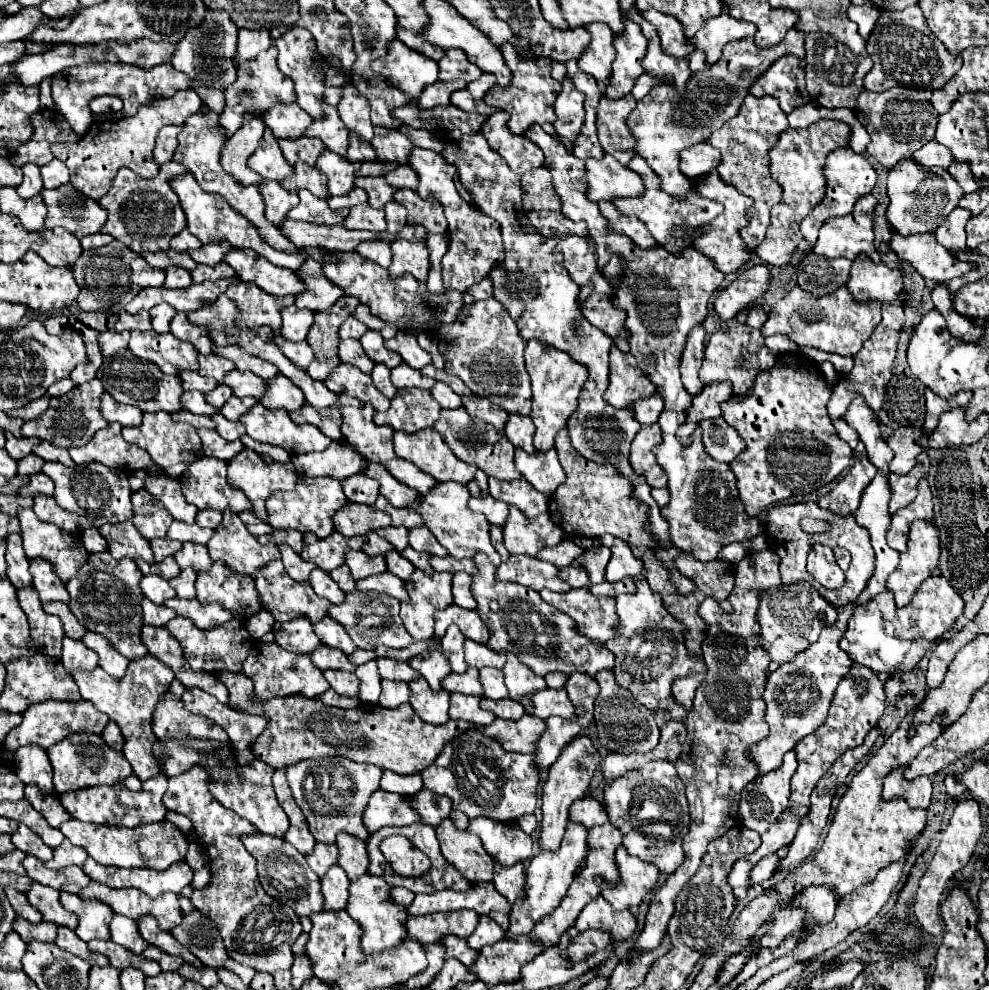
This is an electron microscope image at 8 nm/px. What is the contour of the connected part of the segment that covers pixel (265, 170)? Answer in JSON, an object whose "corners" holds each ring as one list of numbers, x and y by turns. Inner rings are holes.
{"corners":[[265,129,263,139,257,147,257,151,253,153,253,157,249,157,247,165,259,173,263,179,271,179,271,181,283,181,293,177,293,167,287,165,281,147,275,139,275,135,271,133,271,129]]}

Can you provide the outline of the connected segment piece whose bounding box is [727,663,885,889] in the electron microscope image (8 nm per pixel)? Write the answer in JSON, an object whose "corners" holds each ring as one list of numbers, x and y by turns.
{"corners":[[853,663,849,673,841,679,841,683,837,685,835,689,835,695,833,695,833,701,831,701,831,709,829,709,829,715,825,719,825,723,811,735,803,737,803,741,799,741,799,745,795,745,795,751,797,751,797,771,795,775,791,777,791,799,789,799,789,805,787,809,781,813,781,817,761,835,761,847,751,853,751,857,747,859,739,859,731,873,729,873,729,885,733,889,737,887,743,887,743,889,749,889,751,887,751,869,755,865,755,861,763,859,765,855,771,855,775,853,777,849,785,847,785,845,791,845,795,833,797,833,797,827,799,827,799,821,803,815,807,815,809,811,809,795,811,791,815,789,817,781,825,775,825,771,833,765,833,761,837,757,841,757,847,749,853,749,857,745,863,743,865,735,869,733,869,729,873,729,877,725,877,721,881,719,883,715,883,709,885,709,885,691,883,691,885,683,877,677,877,673,873,673,871,669,865,669,861,667,859,663]]}

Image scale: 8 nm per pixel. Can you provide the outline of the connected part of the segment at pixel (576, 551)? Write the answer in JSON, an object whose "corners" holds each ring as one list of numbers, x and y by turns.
{"corners":[[563,537,559,545,551,547,551,549,543,549,537,553,537,559,543,559,543,561,549,561,553,563,555,567,563,567,563,565,569,565,573,559,577,559,579,555,583,553,583,549,579,545,575,545,571,541,571,537]]}

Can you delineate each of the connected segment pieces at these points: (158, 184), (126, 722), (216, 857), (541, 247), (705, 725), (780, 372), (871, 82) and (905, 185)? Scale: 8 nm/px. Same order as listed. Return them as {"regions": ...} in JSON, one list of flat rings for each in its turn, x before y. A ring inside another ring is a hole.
{"regions":[[[175,161,161,165,161,171,153,179,141,179,139,175,131,173,129,169,119,169,107,195,103,199,99,199,99,205,109,215,101,233,113,235,117,241,127,245,135,253,145,253,145,251,155,253,155,251,169,249,171,237,187,227,185,213,179,205,179,199,173,193,173,189,169,187,169,177,183,173,183,171,187,171,187,169]],[[145,655,141,659,135,659,129,663,127,673,123,675,123,679,115,679,107,673,103,673,103,669,95,669,91,673,75,673,73,675,81,697,89,699,99,711,107,713,111,721,115,721,123,733,125,745,123,745,123,755,127,757,127,761,131,761,131,767,135,771,135,775,141,781,147,781,155,775,163,773,163,761,159,761,153,755,153,743,157,741,157,737,151,731,151,723,153,723,153,711,157,707,157,701,167,693,173,677,173,671,163,665,159,659]],[[195,765,187,773,169,777,169,787,163,795,163,805,167,809,177,811,193,821,193,827,207,845,207,853,211,857,211,883,201,891,193,891,191,903,217,925,229,957,237,963,267,973,291,969,291,945,303,931,299,917,295,917,291,907,277,903,273,897,267,897,267,893,259,885,255,857,251,857,241,841,241,835,257,835,259,831,235,811,225,809,209,793,207,785,211,783,211,779,213,777,207,773,205,767]],[[473,133,469,137,463,137,459,141,445,143,441,151,443,159,455,167,459,167,459,181,469,191,473,201,477,203,483,213,499,221,503,245,505,245,505,259,493,267,489,273,489,279,493,283,493,297,507,309,511,319,519,327,519,335,523,339,537,339,541,343,553,345,561,351,567,351,575,361,589,367,589,379,583,385,579,393,579,405,575,413,569,417,567,429,571,445,589,461,595,461,599,465,611,465,621,475,625,475,633,485,633,499,645,503,649,507,649,517,645,523,645,531,657,541,655,555,669,571,669,581,675,585,679,595,689,595,695,591,695,583,681,575,675,567,675,559,681,555,677,547,673,547,673,541,669,537,669,525,667,519,661,515,661,509,657,507,655,499,651,497,651,485,643,479,643,475,637,475,629,465,629,445,641,427,641,423,633,417,631,409,623,407,617,409,609,405,603,395,609,385,609,349,613,345,611,337,607,333,595,329,579,311,577,297,579,297,579,285,571,279,567,269,563,267,563,253,555,251,557,237,545,237,541,235,525,217,521,209,521,185,519,175,513,173,503,157,489,149,485,137,481,133]],[[771,549,751,553,735,563,733,575,735,587,729,595,729,603,733,605,731,613,725,611,713,597,707,597,699,605,699,615,707,623,707,635,701,647,703,659,707,663,707,677,695,693,693,711,685,717,687,741,683,743,679,761,675,761,675,769,685,785,685,795,691,809,689,833,683,837,685,863,675,873,671,873,665,885,655,893,649,905,645,927,635,941,631,955,641,955,659,947,665,937,667,923,673,915,677,893,699,869,703,855,707,853,707,845,715,837,725,835,737,823,741,789,759,775,759,767,753,759,747,757,747,751,769,733,761,693,769,677,771,657,759,643,761,627,757,621,757,609,761,593,765,593,769,587,782,584,779,557,775,557]],[[787,353,777,357,777,365,773,369,759,373,755,385,747,395,733,395,721,405,723,419,745,441,745,449,729,465,737,477,739,499,745,503,745,509,751,517,757,517,771,503,783,501,793,495,807,495,821,485,827,485,851,465,853,449,843,439,839,439,825,411,829,397,831,387,825,383,819,365,801,353]],[[917,5,903,11,881,11,867,39,867,53,873,59,873,69,865,77,867,91,883,91,895,85,935,91,961,69,961,57,947,53,945,45,927,29,925,17]],[[909,157,897,163,893,169,889,169,887,195,891,199,887,207,887,221,901,235,909,235,935,231,947,219,947,215,959,205,963,191,959,189,957,181,951,177,947,169,929,169,919,165,913,157]]]}

